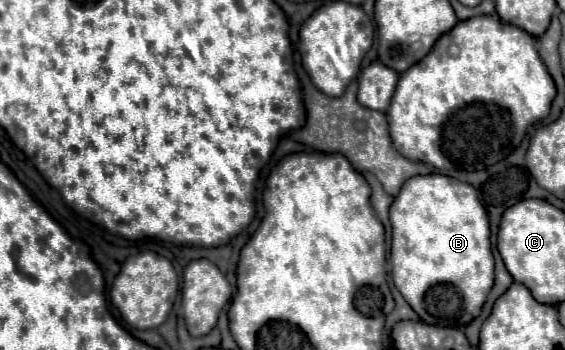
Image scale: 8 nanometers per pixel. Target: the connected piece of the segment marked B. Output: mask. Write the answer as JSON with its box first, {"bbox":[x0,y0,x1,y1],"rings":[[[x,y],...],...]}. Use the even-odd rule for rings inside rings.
{"bbox":[390,174,494,326],"rings":[[[444,174],[414,176],[404,182],[400,194],[390,206],[392,224],[392,280],[404,300],[414,308],[426,324],[436,326],[466,326],[480,314],[488,290],[494,284],[494,258],[490,250],[490,224],[476,190],[460,180]]]}

